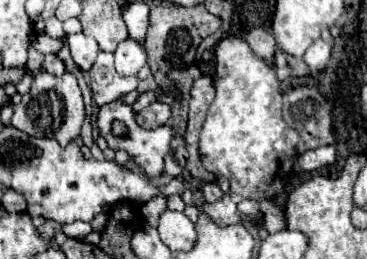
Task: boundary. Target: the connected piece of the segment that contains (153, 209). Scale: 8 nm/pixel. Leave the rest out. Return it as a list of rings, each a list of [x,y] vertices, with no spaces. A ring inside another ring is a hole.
[[[154,197],[154,199],[150,199],[148,203],[144,203],[144,207],[142,207],[142,215],[144,215],[144,219],[148,221],[148,223],[152,223],[152,227],[156,227],[158,225],[158,217],[160,217],[160,213],[166,209],[166,199],[164,197]]]

